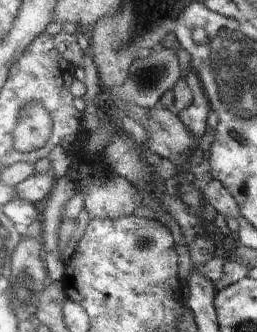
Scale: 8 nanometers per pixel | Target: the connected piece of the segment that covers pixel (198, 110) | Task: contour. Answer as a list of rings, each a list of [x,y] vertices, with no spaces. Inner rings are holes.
[[[191,70],[186,77],[188,86],[191,88],[193,99],[192,103],[183,108],[179,112],[178,116],[181,117],[181,121],[187,126],[187,129],[195,136],[197,142],[201,136],[206,132],[206,118],[208,118],[208,101],[204,92],[202,92],[202,84],[198,80],[198,75]]]

